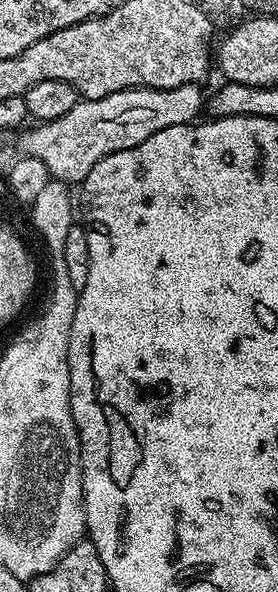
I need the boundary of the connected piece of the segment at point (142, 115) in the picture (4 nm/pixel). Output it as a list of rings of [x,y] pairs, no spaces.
[[[195,84],[173,89],[127,89],[102,99],[77,100],[61,119],[25,130],[21,134],[20,151],[45,163],[53,180],[70,185],[83,182],[95,163],[106,159],[106,155],[138,147],[138,143],[150,139],[150,135],[166,127],[195,122],[201,116],[200,108],[203,110],[206,105],[206,93],[200,88],[199,84]]]

